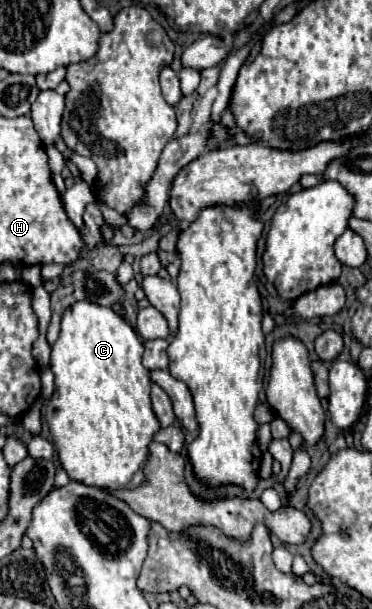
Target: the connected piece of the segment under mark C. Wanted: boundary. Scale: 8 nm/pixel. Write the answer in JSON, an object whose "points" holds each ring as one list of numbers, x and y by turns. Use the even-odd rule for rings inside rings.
{"points":[[74,302,62,314,60,336,52,346,50,368,56,378,56,390,46,404,46,422,54,440,58,460,70,480,96,488,136,488,144,480,144,464,148,460,148,444,160,430,160,422,152,414,150,404,150,372,142,366,142,344,134,330,106,306,92,302]]}

